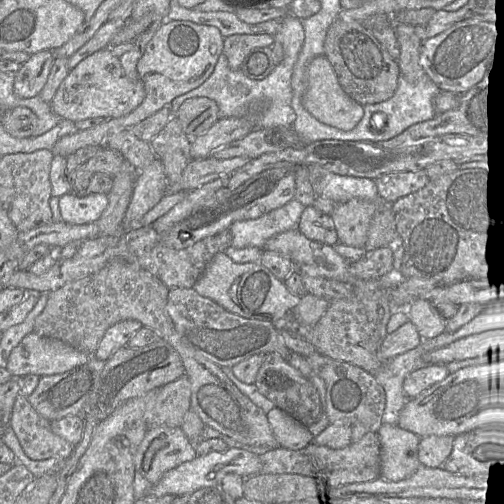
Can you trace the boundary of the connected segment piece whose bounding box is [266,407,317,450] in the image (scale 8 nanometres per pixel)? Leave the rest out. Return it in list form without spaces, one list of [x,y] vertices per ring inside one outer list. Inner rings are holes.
[[[276,407],[266,414],[279,447],[295,450],[317,441],[317,434],[313,433],[310,427],[299,423],[287,412]]]

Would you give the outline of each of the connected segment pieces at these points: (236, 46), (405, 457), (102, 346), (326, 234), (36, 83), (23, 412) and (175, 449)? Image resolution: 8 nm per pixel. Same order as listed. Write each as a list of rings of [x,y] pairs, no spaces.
[[[234,34],[224,38],[223,54],[232,69],[239,69],[247,54],[254,48],[263,48],[273,44],[271,34]]]
[[[382,423],[375,433],[380,444],[380,477],[398,481],[417,469],[417,435],[390,423]]]
[[[122,320],[109,327],[101,339],[94,356],[102,361],[108,360],[120,348],[127,346],[128,341],[143,325],[136,320]]]
[[[313,206],[304,207],[296,229],[310,240],[327,245],[338,242],[335,227],[330,215]]]
[[[42,50],[30,55],[16,72],[13,91],[21,98],[31,98],[40,94],[48,79],[55,60],[52,50]]]
[[[21,394],[17,396],[9,427],[30,459],[46,460],[53,457],[65,461],[72,455],[75,446],[54,434],[50,423],[36,412],[27,397]]]
[[[181,427],[149,429],[135,455],[134,467],[152,485],[169,470],[198,456]]]

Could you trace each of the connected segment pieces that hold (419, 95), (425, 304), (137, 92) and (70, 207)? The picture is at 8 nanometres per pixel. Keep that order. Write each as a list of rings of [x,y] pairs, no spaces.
[[[422,73],[415,82],[410,82],[405,77],[399,75],[397,88],[392,97],[386,101],[376,103],[374,106],[364,109],[361,119],[374,121],[374,114],[381,114],[383,118],[383,126],[376,130],[370,128],[370,133],[372,135],[383,133],[383,140],[390,140],[408,127],[433,118],[435,116],[434,100],[440,92],[441,90],[425,73]]]
[[[414,299],[404,307],[404,313],[415,326],[422,339],[431,339],[445,329],[445,319],[428,300]]]
[[[105,47],[86,57],[69,71],[51,103],[52,111],[61,118],[77,122],[89,118],[119,118],[131,113],[145,98],[143,83],[129,79],[120,62]]]
[[[67,193],[59,199],[62,222],[82,225],[96,222],[108,204],[108,194],[92,193],[76,196]]]

